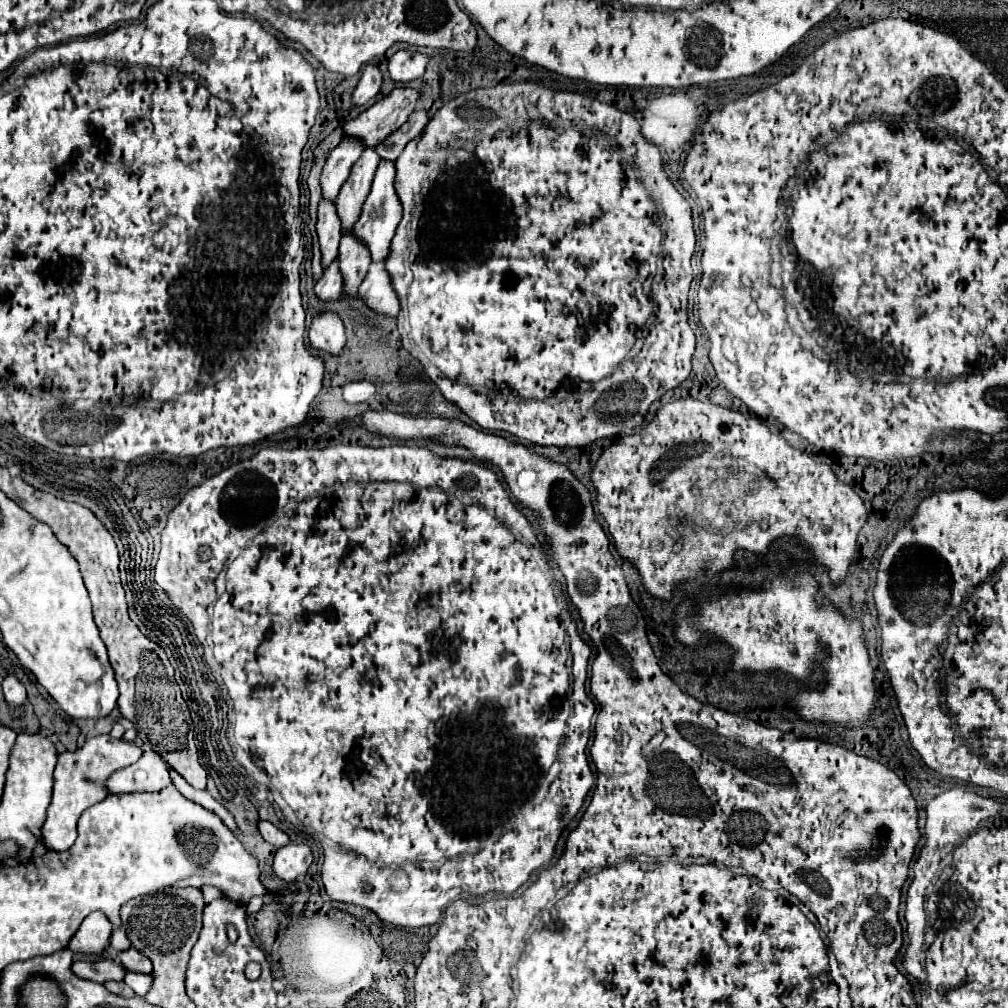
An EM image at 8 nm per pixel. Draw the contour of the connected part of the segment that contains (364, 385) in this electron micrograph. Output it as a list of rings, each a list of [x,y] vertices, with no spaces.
[[[351,381],[343,387],[343,399],[347,403],[363,403],[375,393],[375,387],[369,381]]]

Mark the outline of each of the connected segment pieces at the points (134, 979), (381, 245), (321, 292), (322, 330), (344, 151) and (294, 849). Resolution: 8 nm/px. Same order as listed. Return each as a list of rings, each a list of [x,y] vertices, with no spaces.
[[[127,973],[127,977],[123,977],[123,981],[135,991],[135,995],[145,995],[149,991],[151,985],[151,977],[143,975],[143,973]]]
[[[381,161],[377,175],[373,179],[373,185],[371,185],[371,193],[365,201],[365,209],[361,211],[361,217],[359,217],[357,225],[353,227],[353,235],[369,249],[371,261],[375,261],[375,263],[385,261],[385,257],[389,255],[391,239],[401,221],[401,203],[393,189],[393,179],[395,179],[395,165],[389,165],[389,161]]]
[[[333,261],[333,265],[323,273],[321,281],[317,281],[317,285],[313,287],[317,299],[329,303],[341,297],[341,275],[337,271],[337,261]]]
[[[335,313],[317,315],[309,329],[309,345],[329,355],[341,355],[345,347],[345,327]]]
[[[353,141],[353,145],[337,145],[333,149],[333,153],[329,155],[325,167],[323,167],[323,175],[321,175],[321,191],[323,191],[323,199],[335,201],[339,195],[341,185],[347,181],[353,163],[361,157],[363,149],[357,149],[357,141]]]
[[[289,843],[275,853],[273,871],[279,879],[291,883],[307,873],[311,861],[313,861],[313,855],[311,855],[311,849],[307,845]]]

